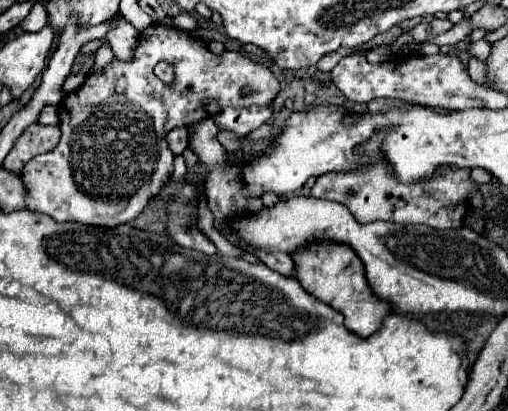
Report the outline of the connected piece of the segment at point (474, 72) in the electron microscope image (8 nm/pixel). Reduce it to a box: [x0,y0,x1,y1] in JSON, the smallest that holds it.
[469,59,487,87]

